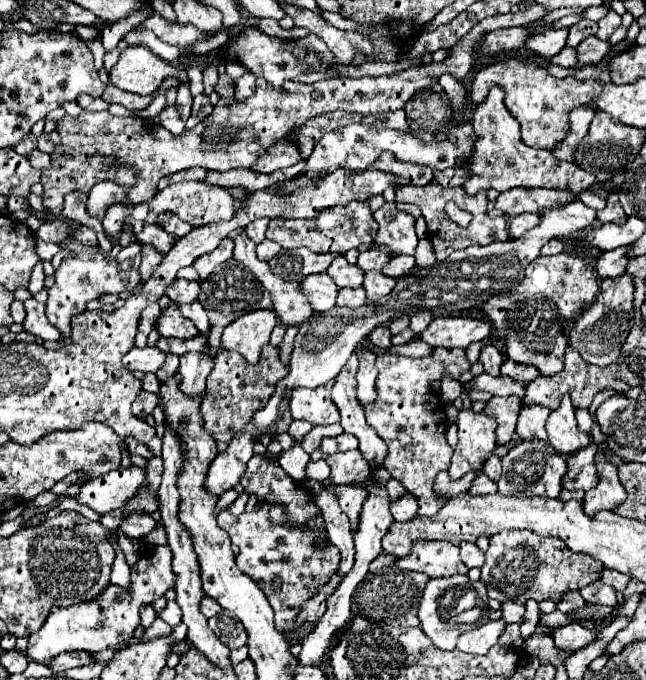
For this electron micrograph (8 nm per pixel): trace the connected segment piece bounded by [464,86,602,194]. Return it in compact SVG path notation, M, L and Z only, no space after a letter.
M494 86L488 98L480 106L476 106L474 116L472 116L472 126L476 130L478 142L476 142L474 160L470 162L468 168L472 176L464 184L466 194L476 194L478 190L490 190L490 188L498 192L504 192L516 186L532 188L534 184L544 184L542 188L562 188L562 190L570 188L572 192L578 194L578 192L588 190L592 184L598 184L598 182L602 184L602 174L594 176L578 168L578 164L554 158L550 150L536 150L522 144L520 124L506 110L504 92L498 86Z

